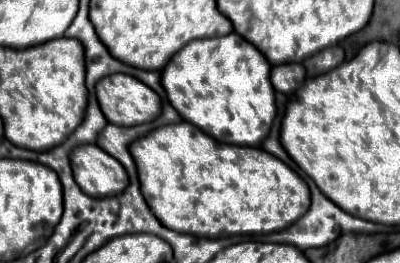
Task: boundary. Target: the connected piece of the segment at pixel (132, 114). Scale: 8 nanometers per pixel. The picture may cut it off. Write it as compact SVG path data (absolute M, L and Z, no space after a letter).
M123 73L107 75L101 81L97 81L95 93L97 93L99 107L101 107L101 111L103 111L103 115L105 115L105 119L109 123L131 127L131 125L149 123L149 121L157 119L159 113L161 113L161 99L159 99L159 95L153 89L149 89L145 83L141 83L139 79L135 79L131 75L123 75Z

